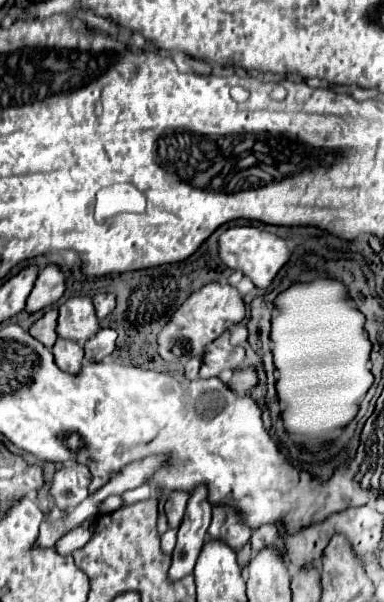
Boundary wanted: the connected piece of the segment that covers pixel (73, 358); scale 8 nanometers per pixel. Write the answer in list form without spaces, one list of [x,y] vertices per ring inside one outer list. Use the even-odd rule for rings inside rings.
[[[57,339],[57,343],[53,345],[53,355],[55,355],[55,363],[67,371],[67,373],[77,373],[81,369],[81,361],[83,361],[83,347],[73,343],[71,339]]]

